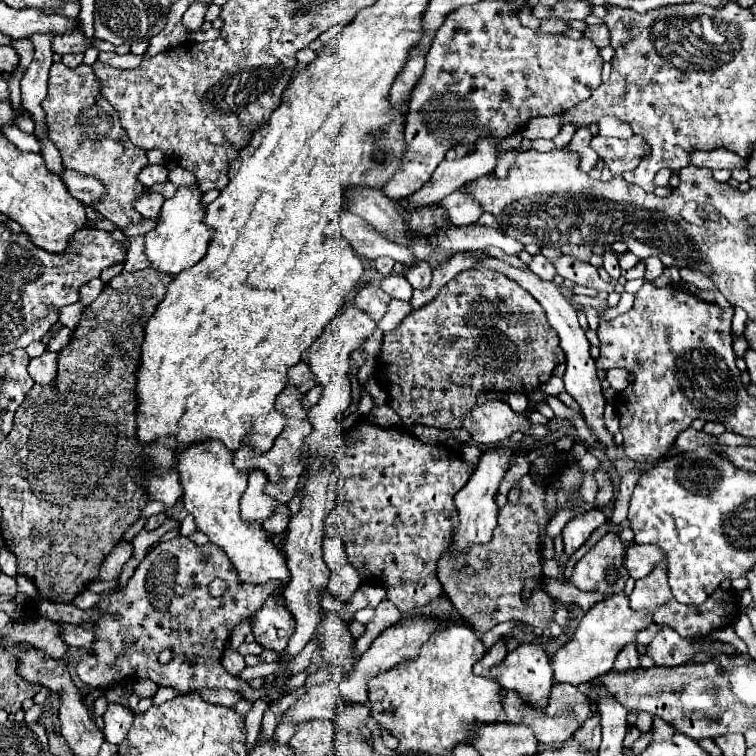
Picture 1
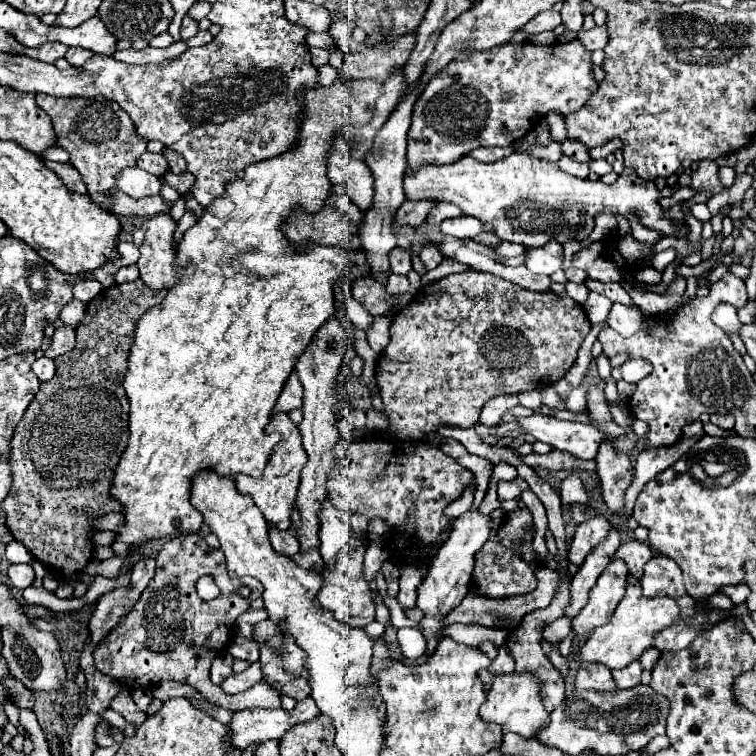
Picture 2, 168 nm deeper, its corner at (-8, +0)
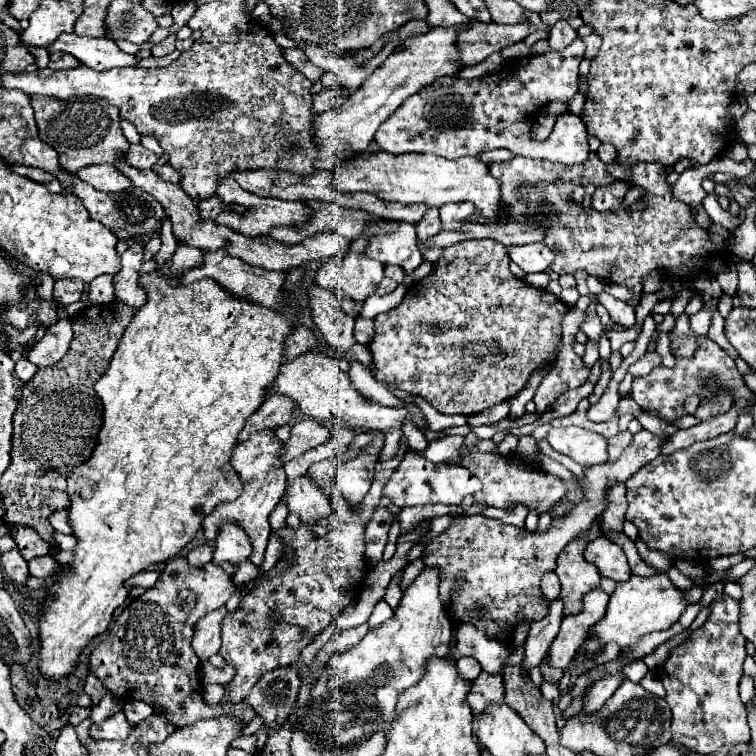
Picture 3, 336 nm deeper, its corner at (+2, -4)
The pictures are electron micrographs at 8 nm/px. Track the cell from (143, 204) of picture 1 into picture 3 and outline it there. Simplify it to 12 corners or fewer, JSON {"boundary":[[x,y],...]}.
{"boundary":[[92,165],[76,175],[104,193],[134,183],[114,165]]}

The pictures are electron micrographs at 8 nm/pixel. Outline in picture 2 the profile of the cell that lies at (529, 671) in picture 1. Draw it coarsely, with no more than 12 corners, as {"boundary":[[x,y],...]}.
{"boundary":[[532,673],[498,675],[480,717],[526,739],[550,723]]}

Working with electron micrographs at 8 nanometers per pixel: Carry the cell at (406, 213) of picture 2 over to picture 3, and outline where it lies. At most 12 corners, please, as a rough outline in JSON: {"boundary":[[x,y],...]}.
{"boundary":[[414,225],[374,235],[368,257],[412,275],[422,263]]}

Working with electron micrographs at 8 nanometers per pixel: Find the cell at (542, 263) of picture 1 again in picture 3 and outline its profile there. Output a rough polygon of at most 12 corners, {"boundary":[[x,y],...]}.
{"boundary":[[544,243],[508,247],[524,273],[546,271],[554,253]]}

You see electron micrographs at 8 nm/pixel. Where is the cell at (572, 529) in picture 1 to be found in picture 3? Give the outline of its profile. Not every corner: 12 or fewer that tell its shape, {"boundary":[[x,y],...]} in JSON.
{"boundary":[[588,539],[562,549],[554,573],[568,613],[580,611],[580,597],[600,585],[596,565],[584,559]]}

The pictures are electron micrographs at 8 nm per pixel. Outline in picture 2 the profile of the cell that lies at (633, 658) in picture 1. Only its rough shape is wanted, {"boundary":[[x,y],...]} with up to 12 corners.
{"boundary":[[640,661],[612,671],[618,689],[640,683]]}

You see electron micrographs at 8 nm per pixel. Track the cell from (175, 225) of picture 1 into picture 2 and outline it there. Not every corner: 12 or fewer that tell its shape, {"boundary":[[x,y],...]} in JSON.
{"boundary":[[170,215],[134,233],[140,279],[152,291],[176,285]]}

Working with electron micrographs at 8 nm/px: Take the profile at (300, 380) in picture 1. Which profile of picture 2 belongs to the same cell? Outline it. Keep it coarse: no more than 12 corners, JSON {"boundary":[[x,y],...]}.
{"boundary":[[298,375],[286,381],[272,413],[302,407],[302,383]]}

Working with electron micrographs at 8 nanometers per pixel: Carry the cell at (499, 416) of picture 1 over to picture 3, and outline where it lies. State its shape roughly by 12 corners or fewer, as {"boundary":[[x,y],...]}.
{"boundary":[[580,427],[550,429],[546,441],[582,467],[608,459],[606,439]]}

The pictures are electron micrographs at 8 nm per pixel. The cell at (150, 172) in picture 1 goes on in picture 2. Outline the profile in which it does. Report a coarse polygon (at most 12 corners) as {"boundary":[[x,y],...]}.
{"boundary":[[146,151],[138,159],[138,167],[160,177],[168,171],[162,153]]}

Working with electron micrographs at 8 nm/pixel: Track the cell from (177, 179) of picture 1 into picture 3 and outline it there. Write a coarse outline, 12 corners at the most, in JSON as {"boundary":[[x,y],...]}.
{"boundary":[[160,234],[144,247],[144,262],[153,259],[161,247]]}

